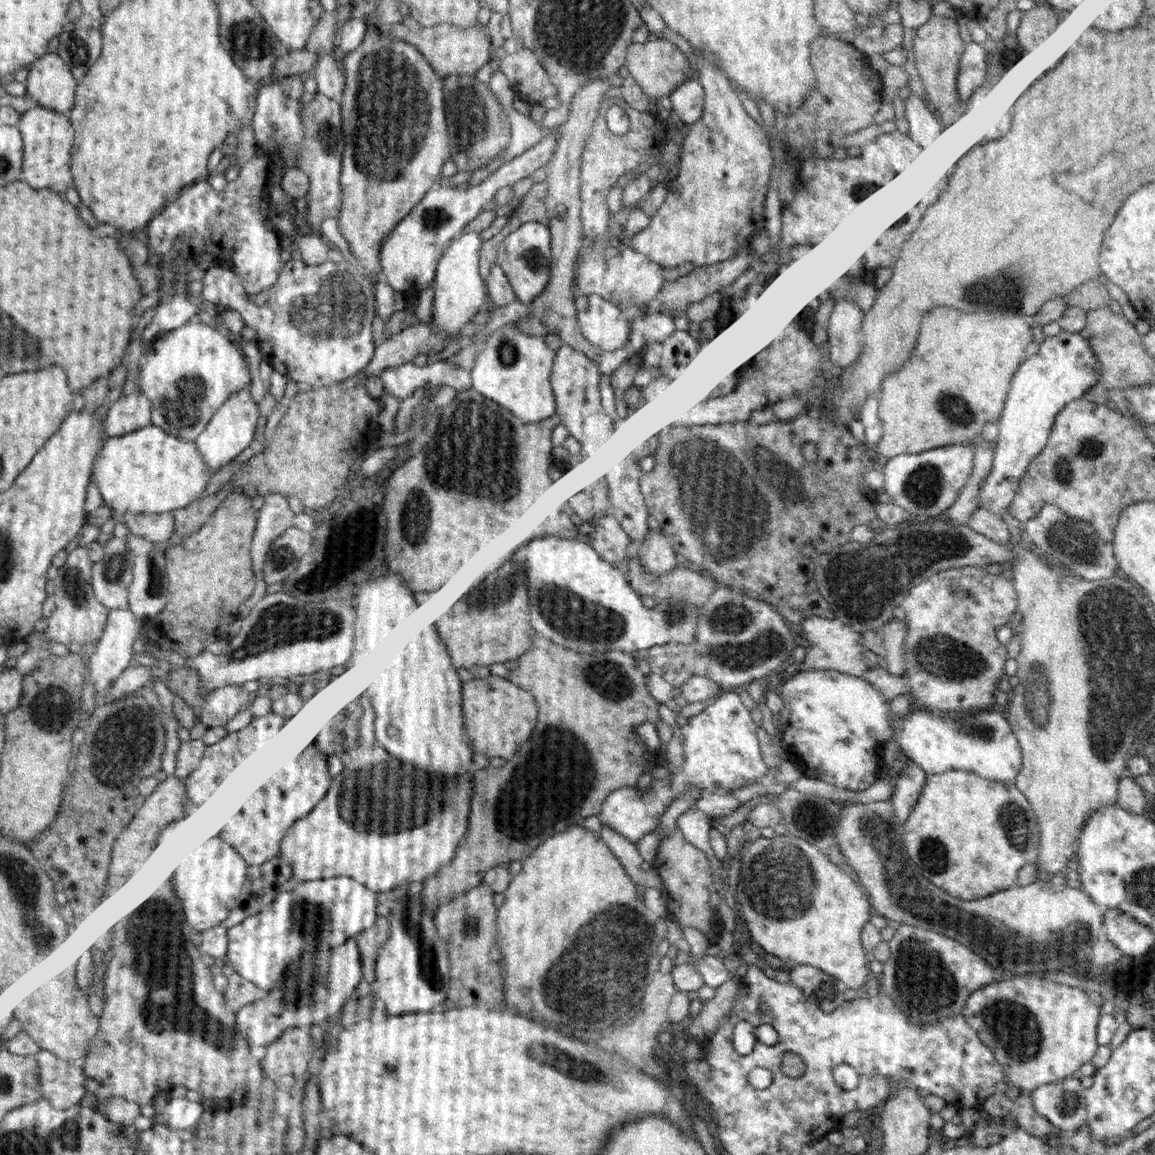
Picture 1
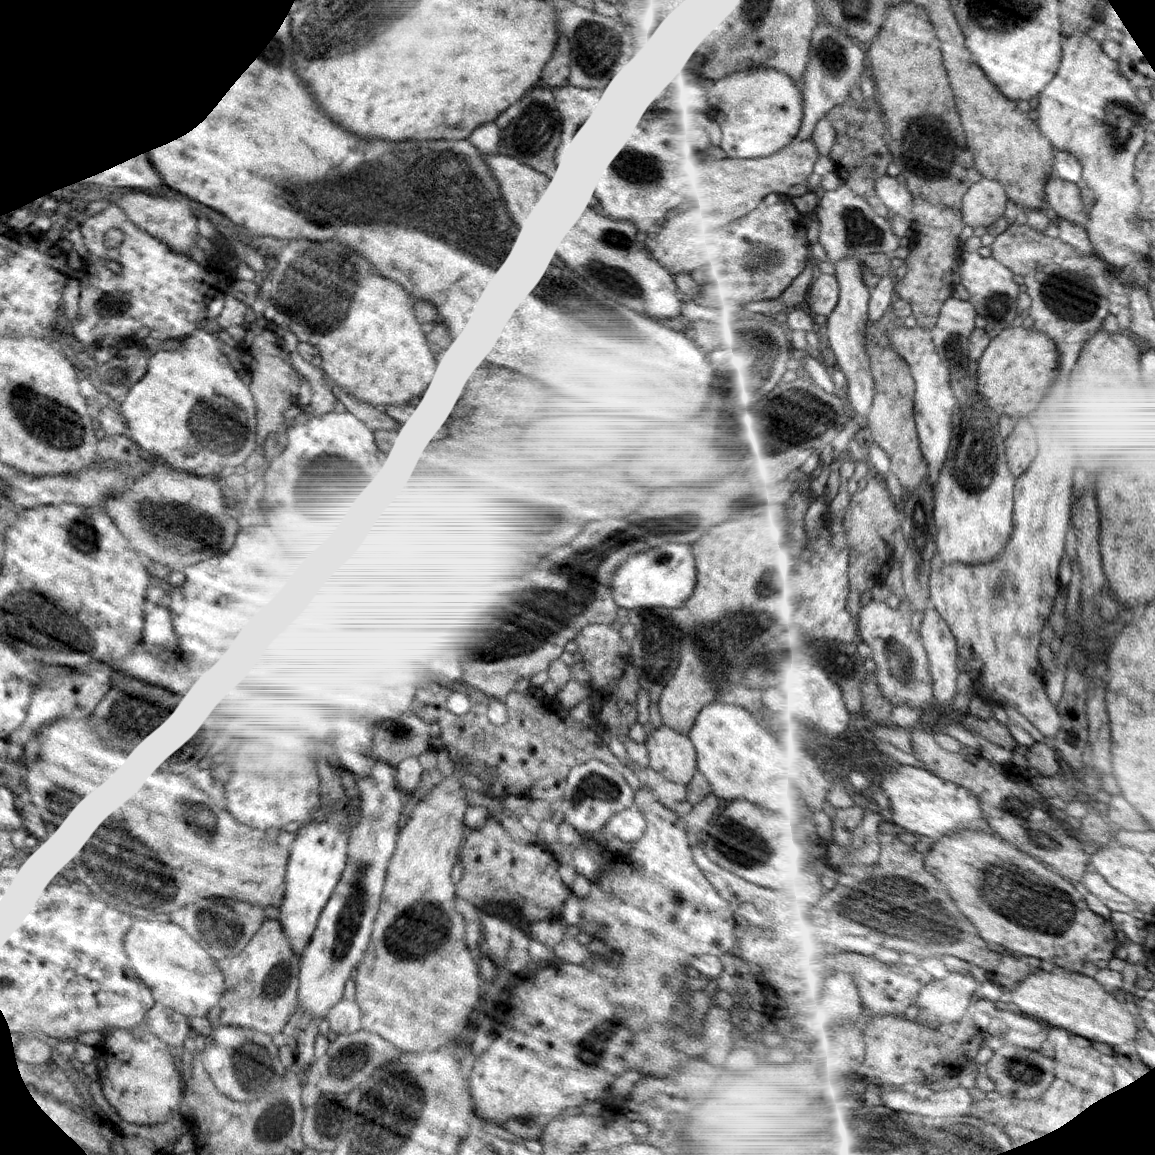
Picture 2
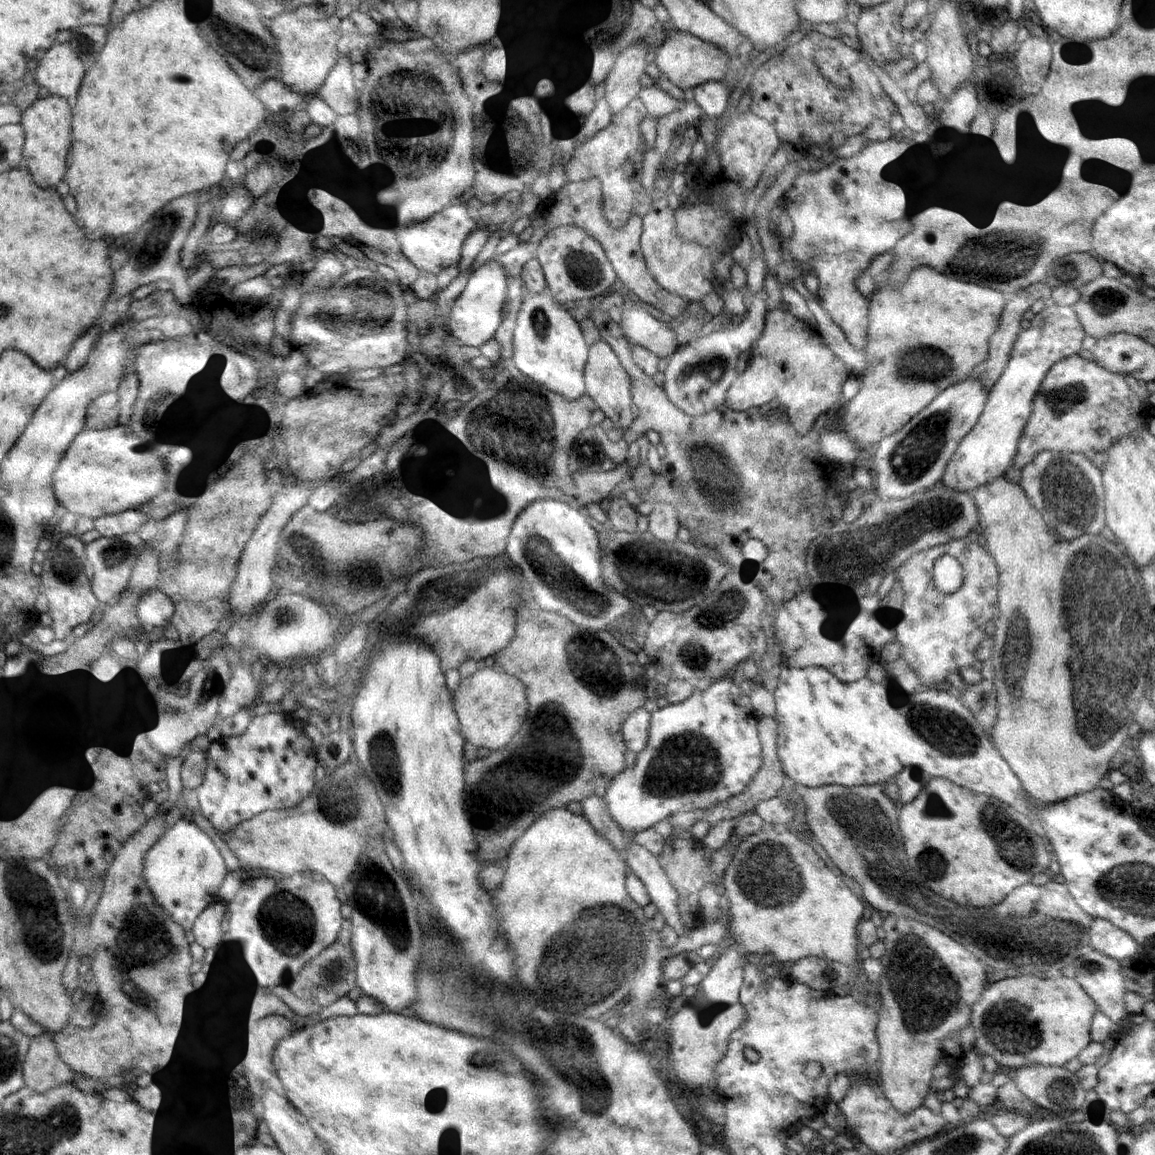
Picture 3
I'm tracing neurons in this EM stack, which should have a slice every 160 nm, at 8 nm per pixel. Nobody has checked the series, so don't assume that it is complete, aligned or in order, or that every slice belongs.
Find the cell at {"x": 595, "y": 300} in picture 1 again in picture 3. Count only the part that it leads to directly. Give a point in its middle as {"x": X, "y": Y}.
{"x": 639, "y": 327}

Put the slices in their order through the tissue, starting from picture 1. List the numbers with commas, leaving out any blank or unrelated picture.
1, 3, 2

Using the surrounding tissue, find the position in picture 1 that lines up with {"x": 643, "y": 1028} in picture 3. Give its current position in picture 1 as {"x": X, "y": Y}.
{"x": 660, "y": 1033}

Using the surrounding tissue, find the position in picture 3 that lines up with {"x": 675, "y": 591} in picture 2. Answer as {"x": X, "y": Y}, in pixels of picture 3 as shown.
{"x": 535, "y": 503}

